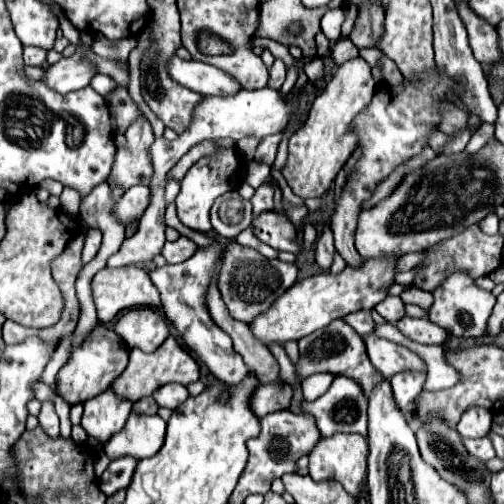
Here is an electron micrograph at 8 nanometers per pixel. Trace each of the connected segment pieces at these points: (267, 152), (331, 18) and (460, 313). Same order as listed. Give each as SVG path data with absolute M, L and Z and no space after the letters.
M281 133L279 135L269 135L267 139L261 141L261 145L257 147L257 153L255 153L255 159L263 159L263 163L271 165L275 161L275 155L277 155L277 149L279 149L279 143L281 143Z
M342 8L329 9L321 19L321 29L327 35L331 43L335 43L341 37L341 23L343 23L344 11Z
M453 273L433 291L433 305L429 309L429 319L443 327L449 335L455 337L483 337L487 333L487 319L491 317L495 297L491 291L483 291L475 285L475 281L467 273Z

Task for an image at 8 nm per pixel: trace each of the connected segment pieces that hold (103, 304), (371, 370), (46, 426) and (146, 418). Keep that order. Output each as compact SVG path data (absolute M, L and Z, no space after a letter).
M129 265L129 267L119 267L119 269L111 269L105 267L103 271L99 271L93 281L91 281L91 289L93 289L93 301L97 307L97 317L101 323L109 323L113 321L119 311L123 309L135 309L135 307L161 307L161 299L159 299L159 291L153 287L149 273Z
M343 319L333 321L331 325L301 339L301 361L297 365L297 377L305 379L313 373L333 373L333 375L351 377L361 385L365 395L369 395L371 389L379 381L383 381L383 375L371 365L371 361L367 357L363 339L357 335L357 331L353 331L351 325L343 323Z
M43 403L43 409L39 413L39 425L43 427L43 431L47 431L47 435L51 435L51 439L59 437L59 417L51 403Z
M131 413L125 427L115 433L103 447L109 459L131 455L135 459L153 457L165 439L165 421L159 415Z

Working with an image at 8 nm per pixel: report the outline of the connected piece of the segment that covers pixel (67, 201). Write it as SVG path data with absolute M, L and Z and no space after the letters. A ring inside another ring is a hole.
M65 187L63 193L61 193L61 209L69 215L77 215L79 213L79 203L81 203L81 195L75 189Z

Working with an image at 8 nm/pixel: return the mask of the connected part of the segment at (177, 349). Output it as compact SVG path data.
M169 337L163 347L159 347L153 353L143 353L139 349L131 349L129 353L129 365L127 369L115 379L115 383L111 385L115 395L135 403L143 397L149 397L153 391L157 391L157 387L165 385L165 383L181 383L181 385L189 385L193 381L199 379L199 365L195 363L195 359L175 341L175 337Z

